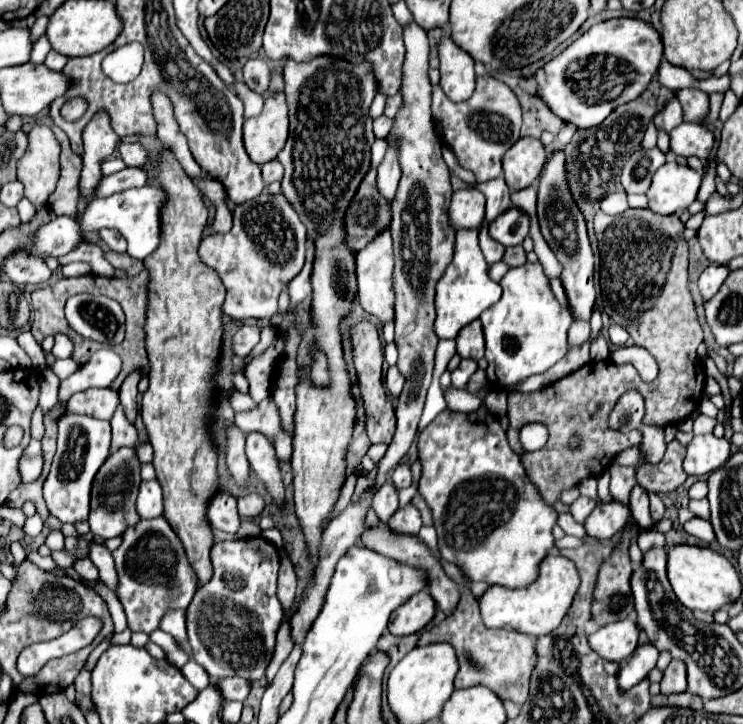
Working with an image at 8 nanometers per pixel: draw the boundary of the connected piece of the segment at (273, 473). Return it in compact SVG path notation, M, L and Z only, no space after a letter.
M260 432L246 434L246 456L248 456L250 468L256 472L256 476L262 482L266 482L272 498L282 500L284 498L284 486L282 486L280 462L276 458L276 450L270 444L270 440Z

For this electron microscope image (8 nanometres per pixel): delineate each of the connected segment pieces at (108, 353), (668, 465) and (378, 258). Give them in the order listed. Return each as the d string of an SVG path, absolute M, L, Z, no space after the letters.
M98 350L90 362L86 362L76 374L60 382L60 400L68 400L74 392L88 390L88 388L106 388L120 372L120 356L110 350Z
M676 439L666 447L666 456L660 466L644 466L638 470L638 484L648 492L666 494L682 486L686 480L683 468L686 448Z
M386 226L372 242L364 246L364 250L356 252L356 278L358 278L358 300L366 314L378 320L392 320L394 318L394 290L392 290L392 270L394 270L394 256L392 256L392 236L390 226Z

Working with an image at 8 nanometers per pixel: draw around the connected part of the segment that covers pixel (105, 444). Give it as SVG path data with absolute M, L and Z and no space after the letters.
M66 412L58 420L58 450L44 482L44 500L52 516L62 524L76 524L88 520L90 510L90 488L96 470L102 466L104 458L110 454L110 422L92 416Z

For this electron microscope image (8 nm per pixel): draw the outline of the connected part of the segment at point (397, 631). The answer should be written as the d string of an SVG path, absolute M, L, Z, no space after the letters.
M420 590L418 594L408 598L402 606L398 606L392 612L388 630L394 636L414 634L414 632L422 630L434 618L434 612L436 612L436 604L434 604L432 596L428 594L428 590Z

